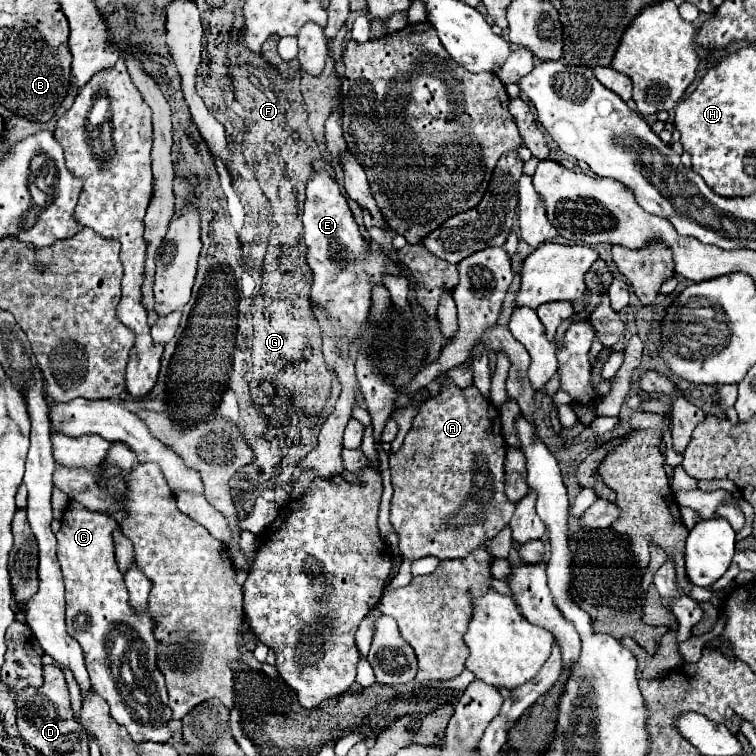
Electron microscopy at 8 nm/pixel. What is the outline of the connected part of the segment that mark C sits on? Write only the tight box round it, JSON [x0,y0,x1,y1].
[56,501,172,743]

